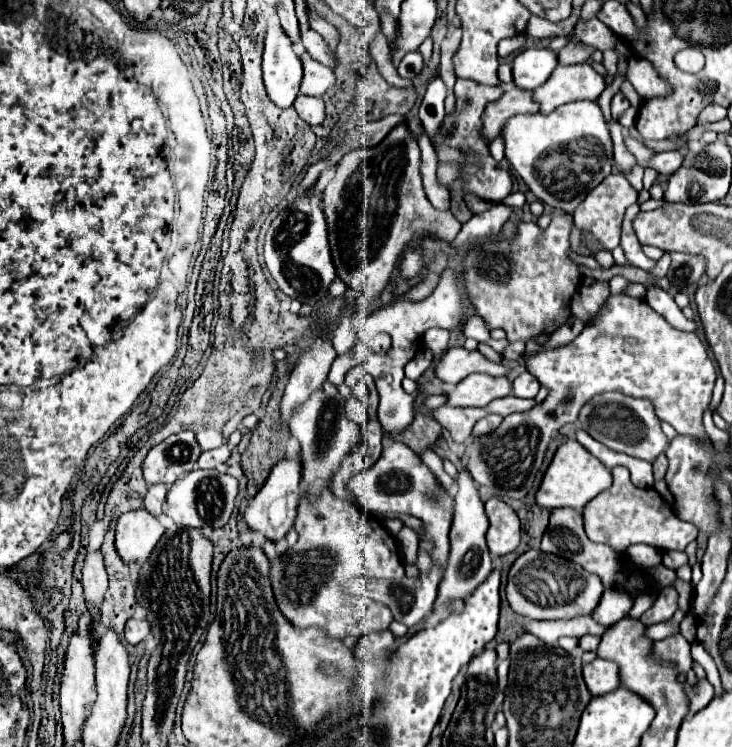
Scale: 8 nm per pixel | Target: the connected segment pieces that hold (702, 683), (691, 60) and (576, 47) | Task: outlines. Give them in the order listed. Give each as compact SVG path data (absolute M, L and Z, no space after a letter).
M697 680L697 684L685 682L683 686L685 686L685 694L689 696L689 714L687 716L693 716L699 710L703 710L715 696L715 690L709 684L709 680Z
M687 48L687 50L681 50L681 52L675 54L675 64L677 64L677 68L681 68L683 72L697 74L699 70L703 70L705 58L703 58L703 54L701 54L697 48Z
M569 40L569 44L559 50L559 64L569 66L569 64L587 62L593 52L595 52L593 46L589 46L589 44L575 44L575 42Z

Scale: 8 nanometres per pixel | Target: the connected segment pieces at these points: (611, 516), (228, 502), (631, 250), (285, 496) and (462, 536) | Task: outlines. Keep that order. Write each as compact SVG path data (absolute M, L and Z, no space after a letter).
M615 466L611 470L613 486L593 498L585 510L585 532L589 540L609 544L617 552L625 552L633 544L649 544L659 550L679 550L683 552L689 542L697 538L697 528L689 522L679 520L671 508L665 506L659 492L655 488L635 488L629 470L623 466Z
M193 470L183 478L179 478L167 492L165 514L171 516L181 526L221 528L229 522L229 516L235 508L237 492L239 492L239 482L229 474L221 474L217 470Z
M633 204L633 206L627 210L627 214L625 214L623 234L621 234L621 246L623 246L623 250L625 250L627 260L629 260L633 266L639 266L639 268L651 272L651 270L657 266L657 262L655 262L655 260L649 260L649 258L643 254L641 244L639 244L639 240L637 240L633 228L631 228L631 220L637 216L637 212L639 212L639 204Z
M281 460L269 474L265 486L259 490L259 494L251 500L251 504L245 510L245 520L253 532L261 532L267 540L279 542L285 538L289 528L295 522L297 514L297 498L301 494L299 480L301 480L301 462L299 460Z
M465 468L459 472L459 492L455 496L455 514L453 514L453 526L451 526L451 554L449 554L449 562L443 574L443 580L439 584L439 596L435 602L435 608L441 606L445 600L449 598L465 598L467 594L471 594L493 570L493 560L491 560L491 552L487 548L485 542L485 534L489 528L489 520L485 514L485 506L483 500L479 496L479 488L475 486L473 478L469 476L469 472L465 472Z

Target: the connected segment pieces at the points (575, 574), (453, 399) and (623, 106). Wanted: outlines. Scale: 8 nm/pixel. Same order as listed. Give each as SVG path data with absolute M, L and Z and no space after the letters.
M529 550L515 560L509 570L507 582L507 600L509 606L531 620L559 620L559 618L575 618L591 614L599 604L603 592L603 584L595 574L585 572L573 562L545 554L541 550Z
M471 374L461 380L455 390L451 390L449 404L451 406L485 406L495 398L503 398L511 394L509 378L495 378L489 374Z
M617 92L611 100L611 115L615 120L618 120L623 113L630 107L629 101L621 94Z

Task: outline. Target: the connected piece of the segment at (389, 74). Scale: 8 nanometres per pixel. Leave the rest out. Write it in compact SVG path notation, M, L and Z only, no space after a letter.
M377 34L371 42L371 56L377 64L377 70L379 74L387 80L387 84L398 88L407 88L413 86L411 80L401 78L395 70L395 64L393 64L393 58L391 58L391 50L389 50L389 44L385 42L385 36L383 34Z

